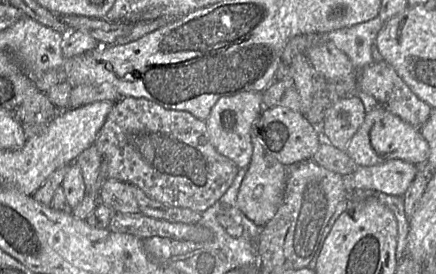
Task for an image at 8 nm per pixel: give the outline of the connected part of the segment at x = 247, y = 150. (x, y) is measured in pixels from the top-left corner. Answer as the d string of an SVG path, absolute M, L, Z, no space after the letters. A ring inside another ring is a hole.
M243 92L219 99L205 120L208 136L215 149L232 160L240 169L246 169L253 154L252 128L263 109L262 92Z

